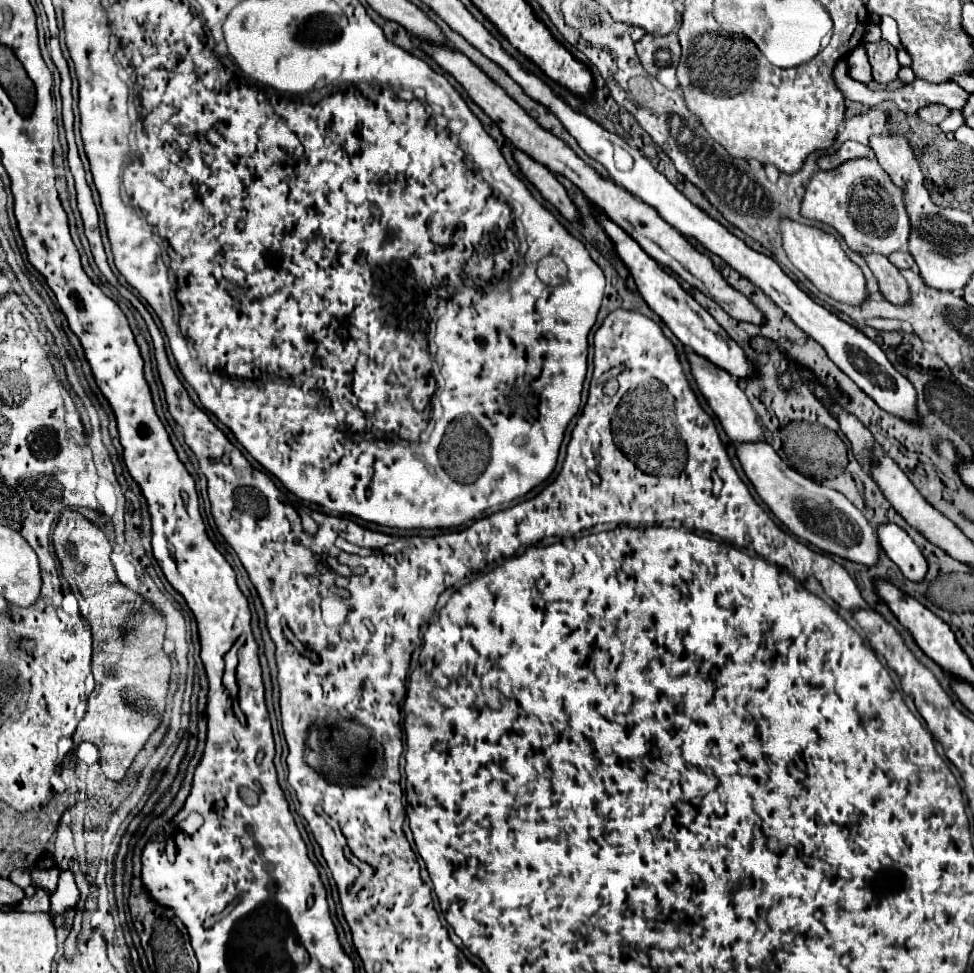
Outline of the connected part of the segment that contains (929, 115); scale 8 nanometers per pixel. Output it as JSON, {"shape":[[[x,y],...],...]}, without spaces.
{"shape":[[[930,104],[930,106],[922,108],[918,116],[930,124],[940,124],[948,116],[948,108],[940,106],[940,104]]]}

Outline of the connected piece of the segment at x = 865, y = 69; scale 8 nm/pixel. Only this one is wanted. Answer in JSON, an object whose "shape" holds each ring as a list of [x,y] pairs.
{"shape":[[[864,46],[854,48],[852,54],[848,56],[848,76],[864,84],[872,82],[872,70],[870,70],[870,62],[866,58]]]}

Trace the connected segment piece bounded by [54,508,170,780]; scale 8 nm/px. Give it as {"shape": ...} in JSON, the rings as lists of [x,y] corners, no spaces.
{"shape":[[[66,508],[62,512],[60,522],[54,530],[54,546],[56,546],[56,556],[62,564],[62,574],[68,580],[74,596],[78,598],[82,616],[88,618],[88,622],[90,622],[92,648],[94,648],[92,674],[96,680],[96,688],[88,698],[88,712],[74,732],[74,744],[80,744],[84,740],[96,744],[100,748],[100,766],[102,766],[102,772],[106,774],[106,778],[124,780],[132,760],[144,746],[142,744],[142,706],[150,708],[150,710],[152,710],[152,706],[156,706],[156,710],[152,710],[146,716],[148,724],[144,720],[144,738],[146,740],[158,728],[162,714],[164,714],[168,680],[170,680],[170,658],[162,648],[166,622],[164,622],[162,614],[150,602],[146,602],[142,596],[138,596],[136,592],[132,592],[130,588],[126,588],[124,584],[118,582],[114,566],[110,562],[112,544],[110,544],[108,536],[98,526],[88,522],[82,514],[78,514],[70,508]]]}

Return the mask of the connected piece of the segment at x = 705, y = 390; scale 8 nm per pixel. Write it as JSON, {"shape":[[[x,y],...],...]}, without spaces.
{"shape":[[[690,352],[688,354],[688,362],[692,368],[692,374],[696,378],[696,384],[700,388],[700,392],[704,394],[704,398],[708,400],[710,408],[714,410],[714,414],[718,416],[724,432],[728,434],[728,438],[736,444],[746,444],[746,442],[756,442],[756,440],[764,440],[764,432],[762,432],[762,424],[758,420],[758,414],[754,412],[750,400],[746,398],[746,394],[740,390],[738,382],[728,376],[724,370],[716,368],[710,360],[704,360],[702,356]]]}

